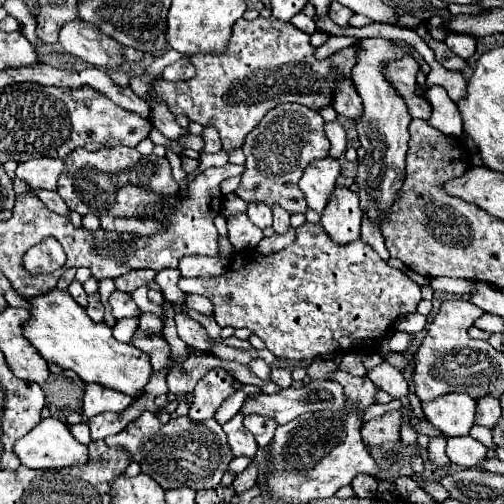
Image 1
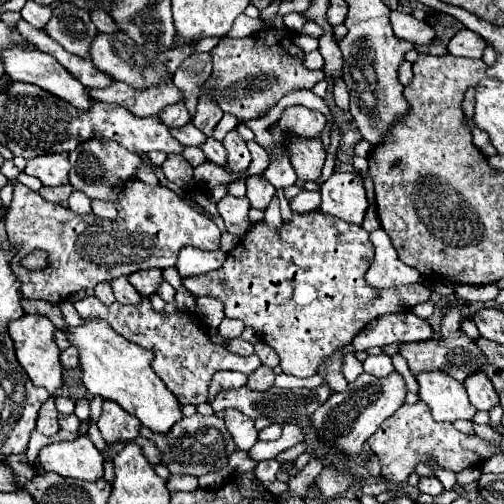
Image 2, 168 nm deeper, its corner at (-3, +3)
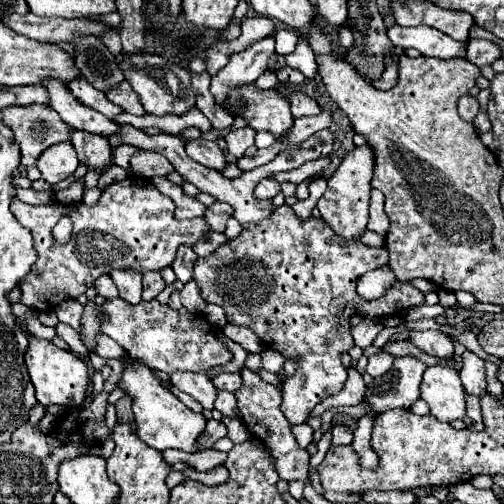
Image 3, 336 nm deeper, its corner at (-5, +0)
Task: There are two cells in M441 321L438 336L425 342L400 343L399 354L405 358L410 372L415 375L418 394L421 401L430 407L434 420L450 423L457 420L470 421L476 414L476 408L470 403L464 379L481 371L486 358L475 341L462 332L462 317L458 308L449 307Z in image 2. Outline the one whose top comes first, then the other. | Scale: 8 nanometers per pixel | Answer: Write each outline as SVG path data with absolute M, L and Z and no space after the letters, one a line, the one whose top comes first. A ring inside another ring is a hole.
M449 307L441 320L441 332L435 338L425 342L400 343L399 354L407 361L412 374L418 374L424 371L441 369L446 374L464 383L467 376L481 371L485 365L485 356L474 340L470 340L461 330L461 313L458 308Z
M441 369L415 374L415 380L421 401L430 407L434 420L454 423L473 419L476 408L470 403L463 382Z

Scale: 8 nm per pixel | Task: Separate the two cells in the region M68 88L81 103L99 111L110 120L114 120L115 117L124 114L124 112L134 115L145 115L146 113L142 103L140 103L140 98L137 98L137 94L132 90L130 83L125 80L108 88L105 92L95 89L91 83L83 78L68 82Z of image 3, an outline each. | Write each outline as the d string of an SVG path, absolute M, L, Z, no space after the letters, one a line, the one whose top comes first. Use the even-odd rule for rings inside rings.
M77 78L68 82L69 91L75 95L81 103L91 109L99 111L102 115L114 120L118 115L124 114L124 109L115 105L106 97L105 92L95 89L86 79Z
M120 81L120 84L108 88L105 94L112 103L119 105L127 113L134 115L145 115L146 113L142 103L140 103L140 98L137 98L137 94L132 90L128 81Z

